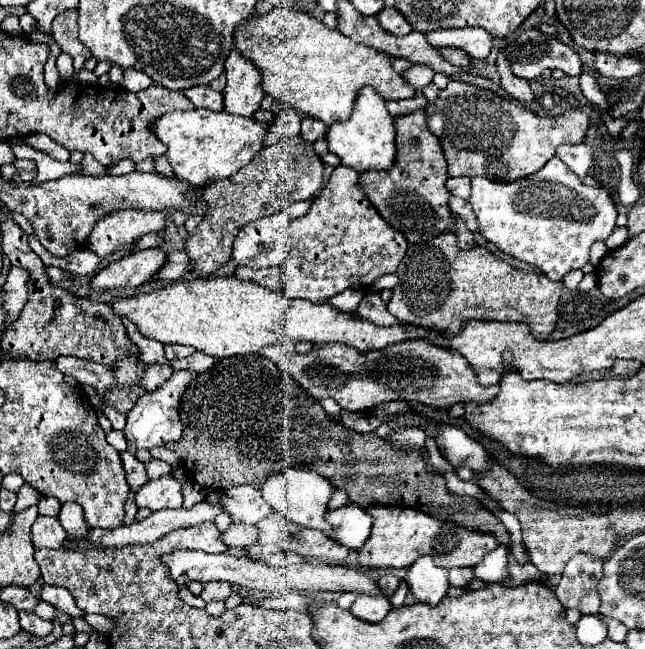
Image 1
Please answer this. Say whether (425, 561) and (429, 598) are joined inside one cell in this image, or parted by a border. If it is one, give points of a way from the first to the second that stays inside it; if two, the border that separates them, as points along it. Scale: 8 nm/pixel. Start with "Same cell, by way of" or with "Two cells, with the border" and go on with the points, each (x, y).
Same cell, by way of (426, 580)

